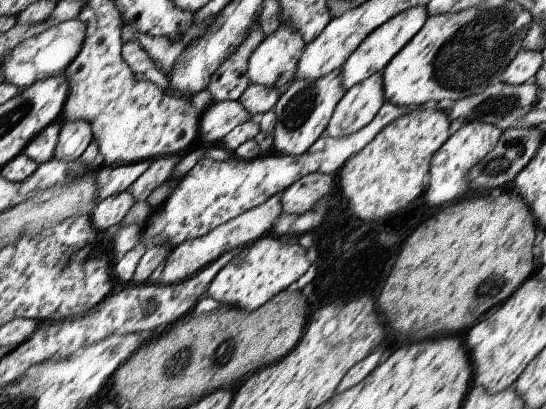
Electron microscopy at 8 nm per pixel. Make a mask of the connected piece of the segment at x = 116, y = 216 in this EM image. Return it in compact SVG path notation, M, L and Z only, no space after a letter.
M130 190L110 195L95 206L92 214L90 214L91 223L94 228L105 232L109 226L116 223L121 224L134 203L135 200Z

